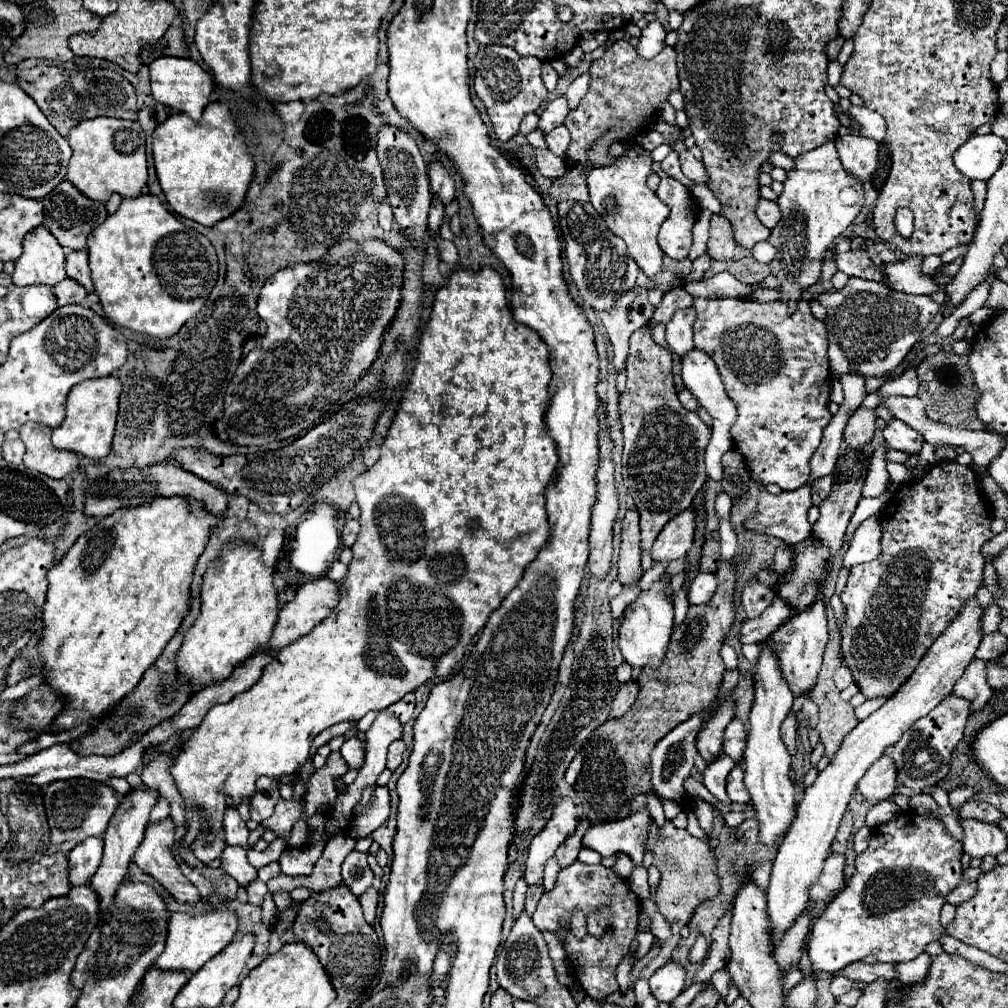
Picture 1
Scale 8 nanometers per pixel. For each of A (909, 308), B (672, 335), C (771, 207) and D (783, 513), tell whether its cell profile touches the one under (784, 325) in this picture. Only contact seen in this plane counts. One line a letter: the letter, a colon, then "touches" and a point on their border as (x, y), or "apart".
A: touches (827, 349)
B: touches (692, 326)
C: apart
D: touches (795, 488)

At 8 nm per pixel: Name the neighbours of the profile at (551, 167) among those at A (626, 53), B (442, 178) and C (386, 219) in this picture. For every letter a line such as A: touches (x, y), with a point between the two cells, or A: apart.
A: touches (562, 171)
B: apart
C: apart

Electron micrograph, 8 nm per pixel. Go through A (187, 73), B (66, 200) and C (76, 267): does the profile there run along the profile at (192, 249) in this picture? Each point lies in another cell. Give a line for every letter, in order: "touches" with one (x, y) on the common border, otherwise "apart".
A: apart
B: touches (92, 230)
C: touches (90, 270)

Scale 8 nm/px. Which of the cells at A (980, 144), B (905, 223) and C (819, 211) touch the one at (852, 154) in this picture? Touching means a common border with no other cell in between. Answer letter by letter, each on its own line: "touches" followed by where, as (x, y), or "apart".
A: apart
B: apart
C: touches (842, 163)

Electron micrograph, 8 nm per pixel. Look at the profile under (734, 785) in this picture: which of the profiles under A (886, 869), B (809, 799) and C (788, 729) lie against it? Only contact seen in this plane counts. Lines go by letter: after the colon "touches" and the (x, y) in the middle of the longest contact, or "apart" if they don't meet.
A: apart
B: apart
C: apart

